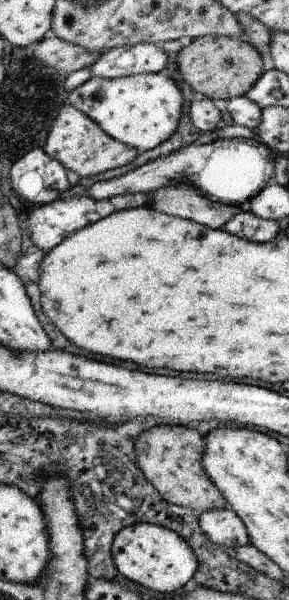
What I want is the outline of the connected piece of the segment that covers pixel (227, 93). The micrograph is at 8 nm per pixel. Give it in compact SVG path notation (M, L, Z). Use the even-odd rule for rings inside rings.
M206 35L193 40L178 52L178 72L196 92L220 104L224 100L246 96L264 72L262 56L247 40L225 35Z

